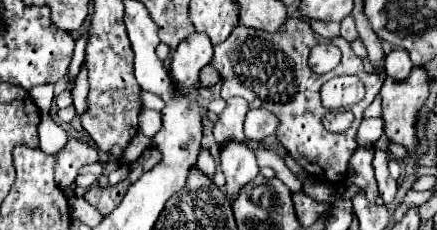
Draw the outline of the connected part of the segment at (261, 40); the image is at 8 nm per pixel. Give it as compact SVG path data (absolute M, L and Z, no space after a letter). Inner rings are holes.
M287 16L285 24L279 26L275 32L259 30L259 28L249 28L239 24L235 30L241 30L241 44L237 36L229 36L223 42L223 64L217 64L215 70L221 74L225 82L225 98L229 100L233 96L243 96L249 102L249 108L267 108L279 118L279 128L277 128L277 140L287 148L287 152L297 160L299 166L303 166L311 176L319 176L327 182L341 182L347 172L347 162L351 154L355 152L355 132L357 126L363 120L363 110L375 100L379 94L379 88L383 84L381 78L367 74L363 70L363 60L353 54L349 48L347 40L343 36L337 38L323 38L315 34L309 24L303 18L293 18ZM321 42L333 42L337 48L341 48L343 56L339 66L335 66L327 74L313 74L313 70L307 66L307 58L313 46ZM335 76L359 76L359 80L365 84L365 98L351 106L351 112L355 114L355 122L343 132L343 134L333 134L323 128L321 118L329 112L319 98L319 88L335 78Z

